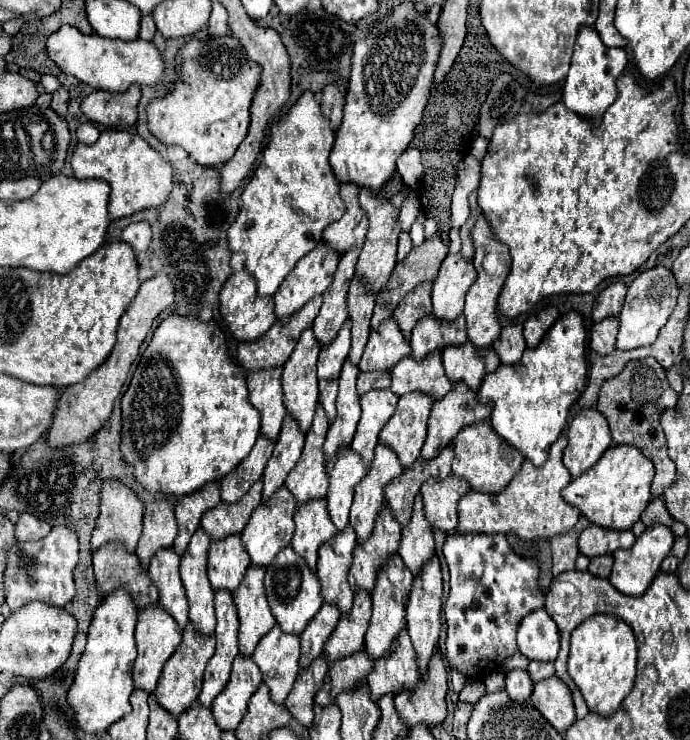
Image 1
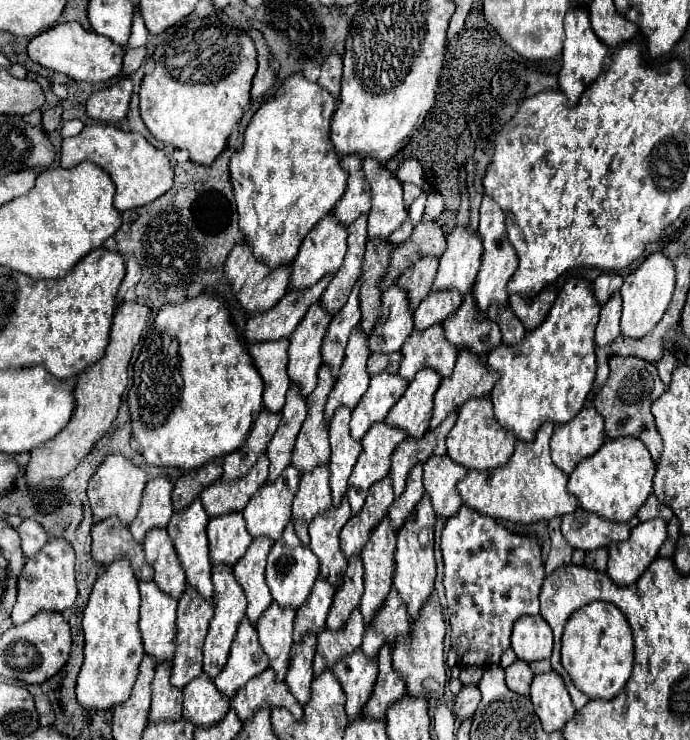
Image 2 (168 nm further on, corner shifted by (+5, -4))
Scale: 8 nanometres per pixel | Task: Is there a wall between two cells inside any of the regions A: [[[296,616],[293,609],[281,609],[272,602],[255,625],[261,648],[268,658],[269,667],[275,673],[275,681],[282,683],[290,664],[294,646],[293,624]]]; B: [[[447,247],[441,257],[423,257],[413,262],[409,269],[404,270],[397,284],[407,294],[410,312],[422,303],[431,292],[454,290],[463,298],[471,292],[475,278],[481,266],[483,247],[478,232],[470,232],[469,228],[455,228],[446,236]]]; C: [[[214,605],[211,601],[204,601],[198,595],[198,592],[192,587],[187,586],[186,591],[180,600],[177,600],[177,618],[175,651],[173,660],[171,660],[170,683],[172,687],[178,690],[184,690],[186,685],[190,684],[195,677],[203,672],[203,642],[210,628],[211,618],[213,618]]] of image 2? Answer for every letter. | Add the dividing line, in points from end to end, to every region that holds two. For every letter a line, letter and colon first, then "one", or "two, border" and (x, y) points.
A: one
B: two, border (439, 258), (435, 277), (430, 287), (431, 291)
C: one

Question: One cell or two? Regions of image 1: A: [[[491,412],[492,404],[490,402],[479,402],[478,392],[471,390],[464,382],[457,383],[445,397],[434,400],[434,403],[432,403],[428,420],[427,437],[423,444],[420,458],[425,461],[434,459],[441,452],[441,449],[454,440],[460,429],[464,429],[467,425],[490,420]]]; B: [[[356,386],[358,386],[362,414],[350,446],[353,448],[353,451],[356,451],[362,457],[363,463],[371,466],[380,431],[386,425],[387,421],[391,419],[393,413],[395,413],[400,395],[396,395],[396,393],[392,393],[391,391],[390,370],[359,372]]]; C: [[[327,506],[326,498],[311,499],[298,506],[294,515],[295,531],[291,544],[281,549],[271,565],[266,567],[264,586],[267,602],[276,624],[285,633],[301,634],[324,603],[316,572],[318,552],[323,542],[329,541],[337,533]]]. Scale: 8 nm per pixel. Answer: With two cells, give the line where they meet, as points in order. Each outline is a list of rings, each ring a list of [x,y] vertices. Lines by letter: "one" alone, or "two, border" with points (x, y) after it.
A: one
B: two, border (389, 388), (373, 388), (360, 396)
C: two, border (291, 543), (291, 546), (315, 570)

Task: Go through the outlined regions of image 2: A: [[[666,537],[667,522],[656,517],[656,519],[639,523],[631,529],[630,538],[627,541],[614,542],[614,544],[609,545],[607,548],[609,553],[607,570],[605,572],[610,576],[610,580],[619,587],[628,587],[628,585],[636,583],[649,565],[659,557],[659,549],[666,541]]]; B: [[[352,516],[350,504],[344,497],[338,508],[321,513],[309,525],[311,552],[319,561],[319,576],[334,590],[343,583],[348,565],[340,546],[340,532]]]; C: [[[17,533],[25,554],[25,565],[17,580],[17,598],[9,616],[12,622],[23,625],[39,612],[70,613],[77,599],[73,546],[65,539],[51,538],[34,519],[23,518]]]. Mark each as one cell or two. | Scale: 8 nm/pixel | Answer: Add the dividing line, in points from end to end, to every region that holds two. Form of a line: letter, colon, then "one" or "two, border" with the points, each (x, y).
A: one
B: one
C: two, border (50, 537), (37, 552), (30, 556), (25, 556)

